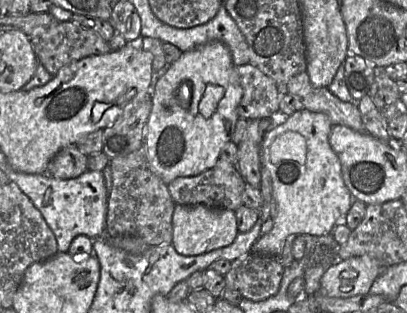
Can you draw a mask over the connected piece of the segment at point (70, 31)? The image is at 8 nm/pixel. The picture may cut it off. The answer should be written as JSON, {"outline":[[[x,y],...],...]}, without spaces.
{"outline":[[[72,21],[57,22],[46,32],[30,38],[38,62],[53,76],[64,66],[86,57],[111,52],[107,41],[95,31],[86,29]]]}

